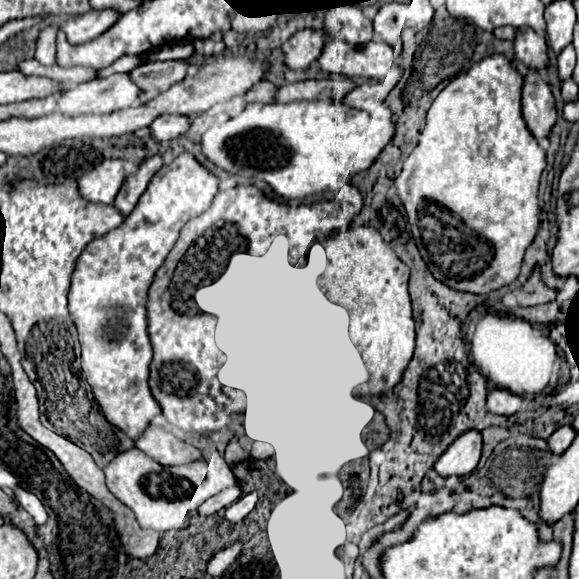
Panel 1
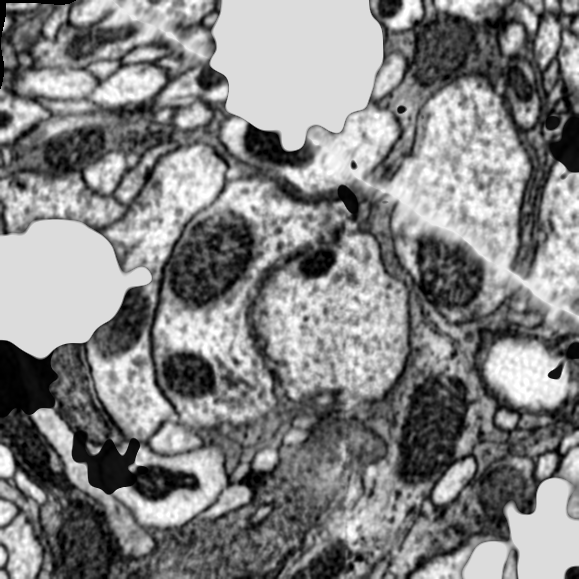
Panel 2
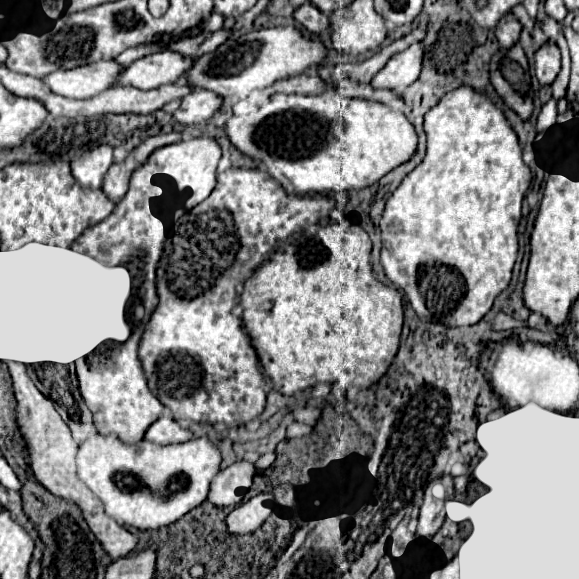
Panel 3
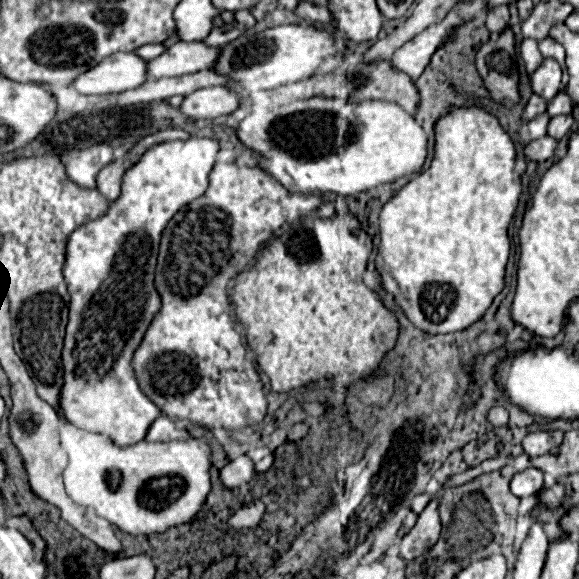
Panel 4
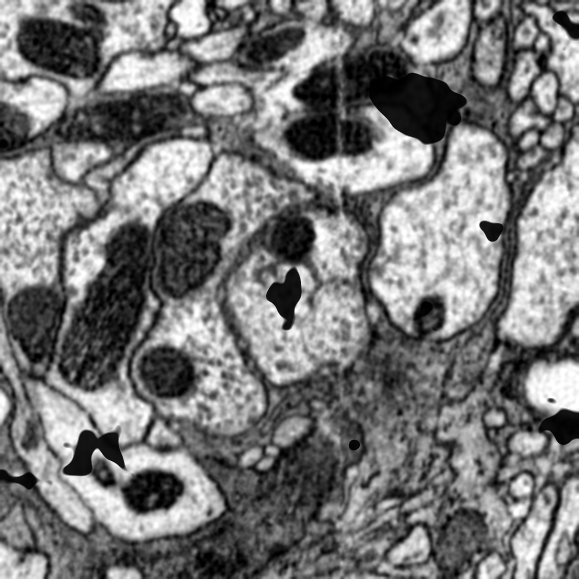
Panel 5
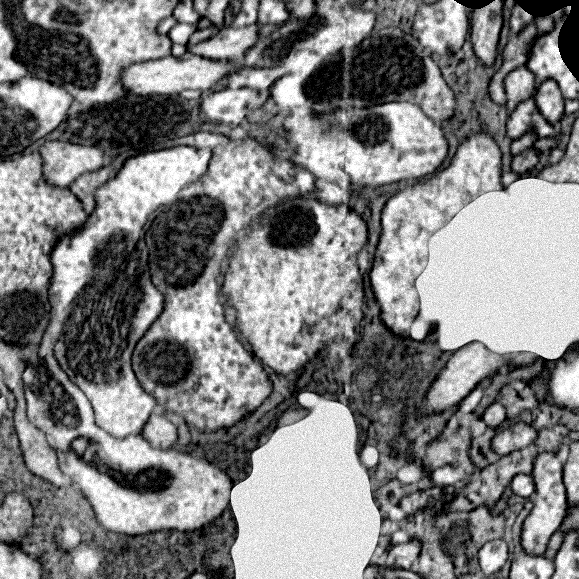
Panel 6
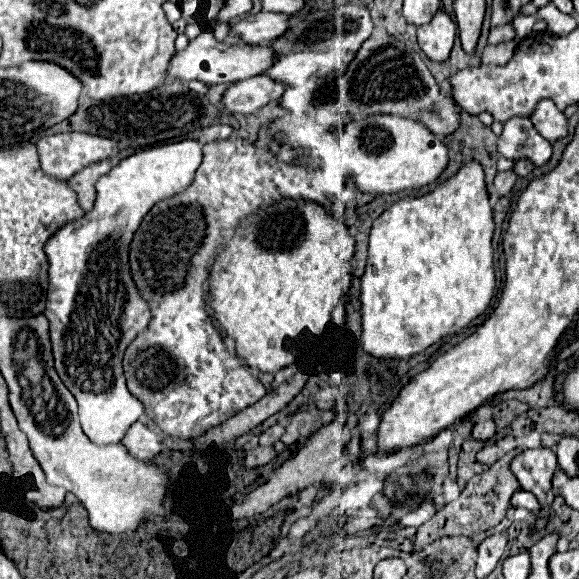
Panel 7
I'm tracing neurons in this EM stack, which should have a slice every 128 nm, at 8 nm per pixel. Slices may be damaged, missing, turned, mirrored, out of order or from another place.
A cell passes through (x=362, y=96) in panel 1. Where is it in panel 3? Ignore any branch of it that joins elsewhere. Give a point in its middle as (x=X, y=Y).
(x=403, y=70)

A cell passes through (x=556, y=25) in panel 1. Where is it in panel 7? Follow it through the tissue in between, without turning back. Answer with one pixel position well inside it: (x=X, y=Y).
(x=549, y=122)

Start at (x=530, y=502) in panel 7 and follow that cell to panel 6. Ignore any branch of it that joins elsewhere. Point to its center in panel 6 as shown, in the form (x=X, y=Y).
(x=524, y=486)

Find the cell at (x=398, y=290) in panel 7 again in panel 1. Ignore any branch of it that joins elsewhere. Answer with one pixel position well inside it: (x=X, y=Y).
(x=476, y=157)

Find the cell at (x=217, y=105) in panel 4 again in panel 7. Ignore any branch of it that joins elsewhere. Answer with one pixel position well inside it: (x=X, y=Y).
(x=246, y=97)

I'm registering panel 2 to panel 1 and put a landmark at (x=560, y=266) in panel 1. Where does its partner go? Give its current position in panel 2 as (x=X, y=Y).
(x=551, y=272)

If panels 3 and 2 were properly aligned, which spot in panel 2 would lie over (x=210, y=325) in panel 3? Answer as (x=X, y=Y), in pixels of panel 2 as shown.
(x=216, y=328)

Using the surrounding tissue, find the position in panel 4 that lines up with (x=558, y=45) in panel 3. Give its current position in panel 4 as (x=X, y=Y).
(x=558, y=45)

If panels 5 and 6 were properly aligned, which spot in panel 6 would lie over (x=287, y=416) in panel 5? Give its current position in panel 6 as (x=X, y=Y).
(x=293, y=409)

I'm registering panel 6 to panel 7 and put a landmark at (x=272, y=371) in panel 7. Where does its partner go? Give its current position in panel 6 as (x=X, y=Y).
(x=278, y=364)

